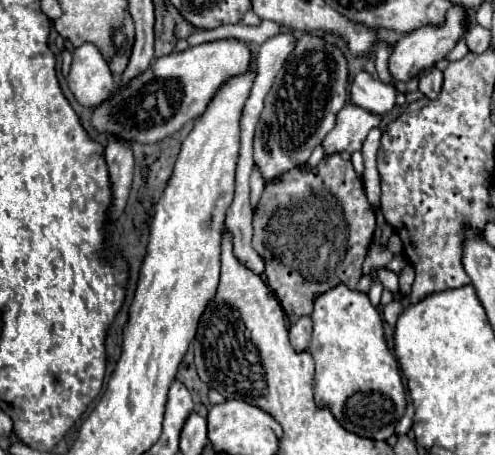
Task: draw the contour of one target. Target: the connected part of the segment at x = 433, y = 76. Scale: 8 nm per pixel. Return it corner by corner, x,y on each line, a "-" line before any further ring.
437,67
427,69
419,77
419,91
429,99
435,99
441,93
441,85
443,85
443,73

